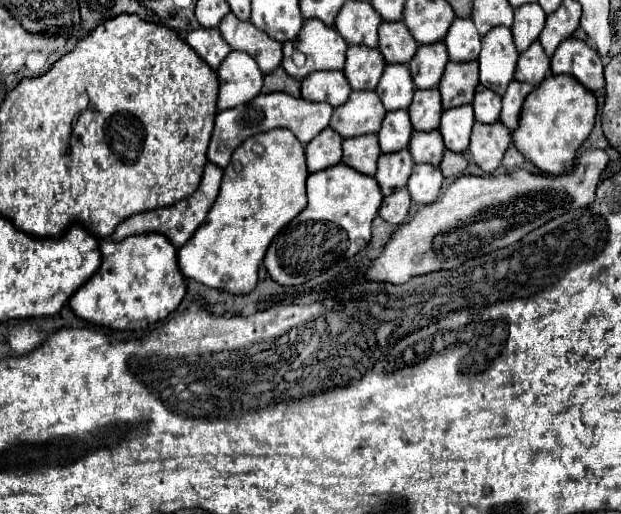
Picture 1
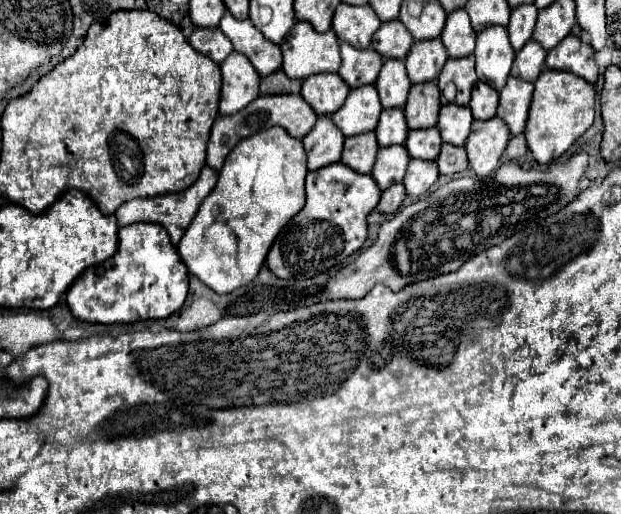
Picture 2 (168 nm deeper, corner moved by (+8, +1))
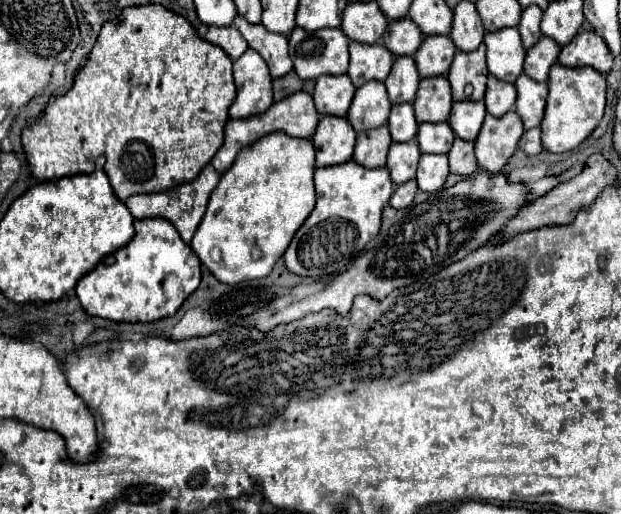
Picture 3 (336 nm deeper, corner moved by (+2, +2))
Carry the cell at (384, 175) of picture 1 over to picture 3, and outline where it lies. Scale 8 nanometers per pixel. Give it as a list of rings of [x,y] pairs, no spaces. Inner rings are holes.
[[[414,139],[404,145],[392,143],[392,147],[388,151],[388,161],[386,161],[386,169],[390,171],[392,181],[396,185],[402,185],[402,183],[414,179],[418,159],[420,159],[420,149]]]

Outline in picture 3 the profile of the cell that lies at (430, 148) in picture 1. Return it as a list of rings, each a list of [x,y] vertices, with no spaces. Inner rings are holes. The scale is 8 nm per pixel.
[[[448,123],[420,125],[416,141],[418,141],[422,153],[436,153],[436,155],[440,155],[440,153],[448,153],[448,149],[452,147],[454,133],[452,133]]]

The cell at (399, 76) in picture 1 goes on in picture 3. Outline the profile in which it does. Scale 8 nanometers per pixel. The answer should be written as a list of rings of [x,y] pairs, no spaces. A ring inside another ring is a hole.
[[[396,57],[388,79],[384,81],[388,89],[388,97],[392,105],[412,103],[416,97],[416,89],[420,83],[420,75],[416,73],[416,63],[412,57]]]

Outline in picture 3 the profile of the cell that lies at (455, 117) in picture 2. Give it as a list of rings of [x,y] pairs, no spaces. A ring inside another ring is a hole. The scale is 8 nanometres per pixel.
[[[458,101],[452,105],[448,123],[456,137],[464,141],[474,141],[482,127],[484,115],[486,115],[484,101]]]

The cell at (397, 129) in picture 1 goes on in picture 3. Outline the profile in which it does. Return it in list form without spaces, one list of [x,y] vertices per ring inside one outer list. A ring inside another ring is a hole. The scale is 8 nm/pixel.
[[[394,105],[390,119],[388,119],[388,129],[392,135],[392,141],[396,143],[404,143],[404,141],[412,141],[418,133],[418,123],[414,119],[412,113],[412,105]]]

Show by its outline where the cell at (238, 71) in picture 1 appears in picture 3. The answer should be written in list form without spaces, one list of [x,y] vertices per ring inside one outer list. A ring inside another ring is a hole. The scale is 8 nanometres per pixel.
[[[252,49],[234,61],[236,99],[230,107],[230,117],[244,119],[264,113],[272,105],[272,77],[266,61]]]

